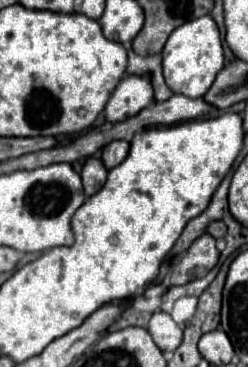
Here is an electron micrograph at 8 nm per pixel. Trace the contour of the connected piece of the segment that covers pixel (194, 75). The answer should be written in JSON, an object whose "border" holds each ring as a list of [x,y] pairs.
{"border":[[[202,16],[178,26],[164,44],[162,66],[166,84],[174,94],[184,94],[188,98],[202,98],[202,94],[206,94],[206,90],[212,86],[218,70],[224,66],[222,40],[212,16]]]}

